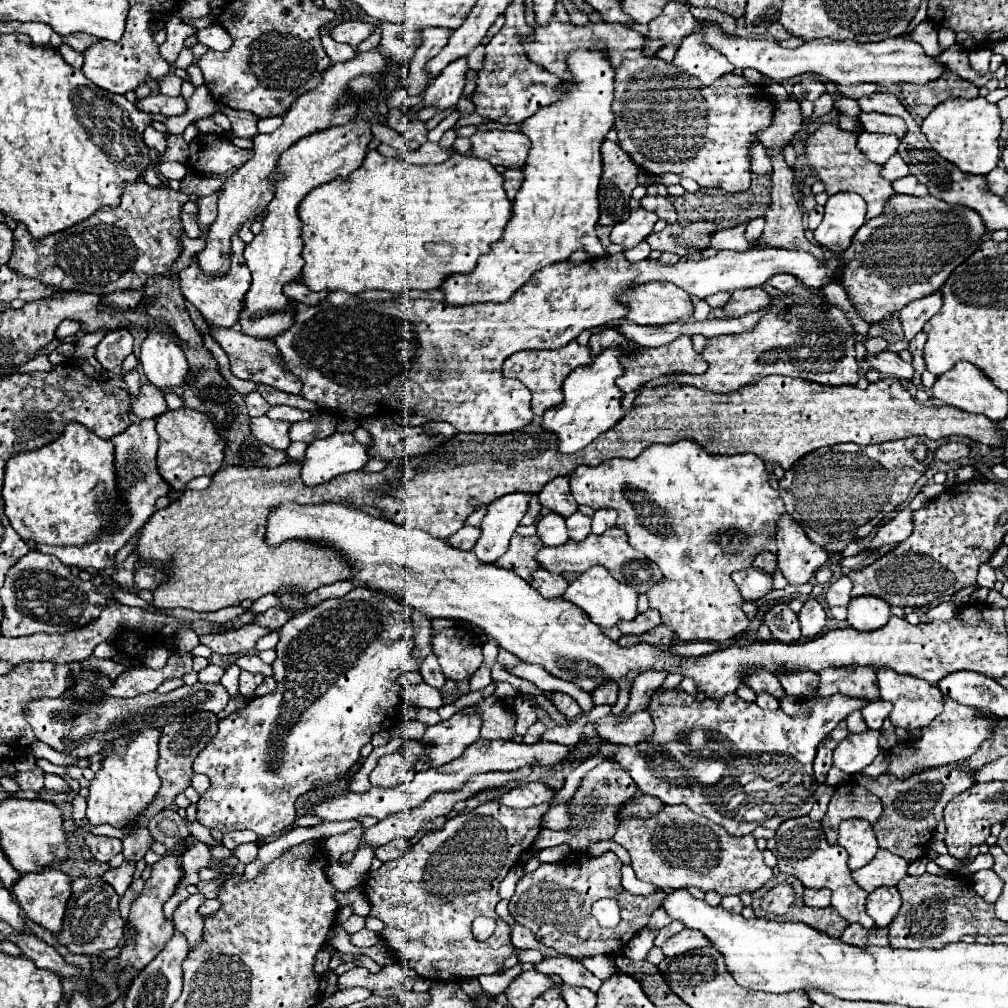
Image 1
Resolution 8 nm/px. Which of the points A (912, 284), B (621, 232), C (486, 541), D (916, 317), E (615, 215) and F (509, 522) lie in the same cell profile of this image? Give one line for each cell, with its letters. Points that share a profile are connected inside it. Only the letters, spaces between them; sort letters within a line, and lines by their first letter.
A
B
C F
D
E

